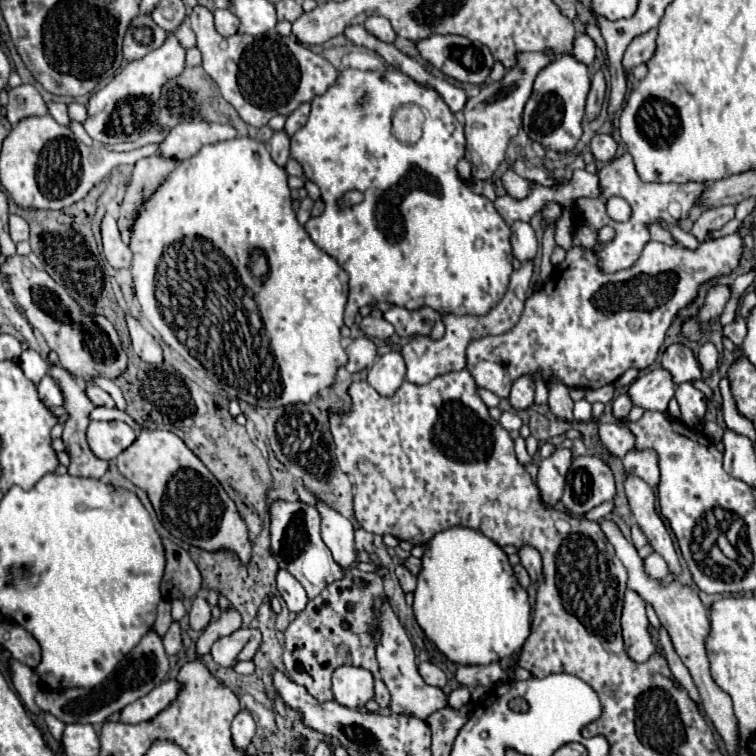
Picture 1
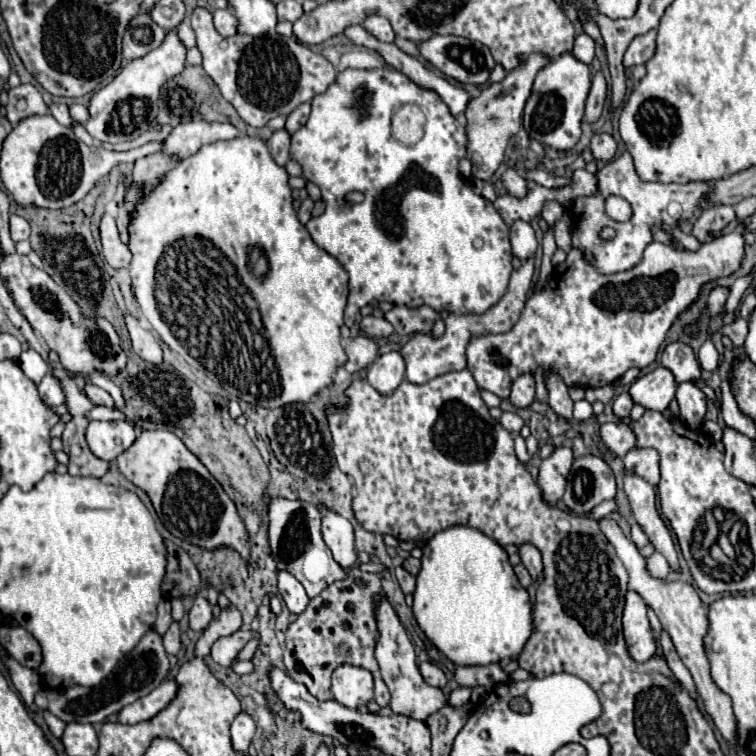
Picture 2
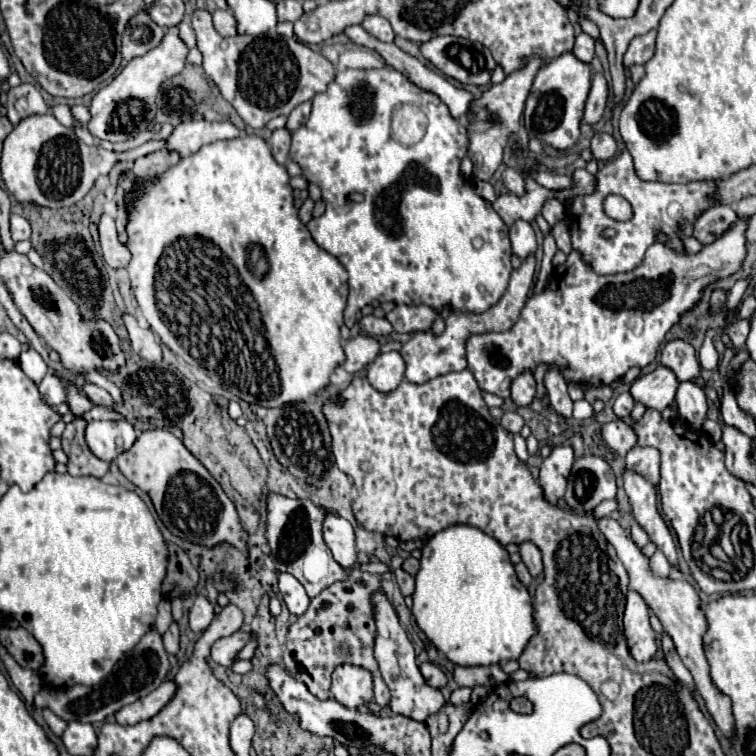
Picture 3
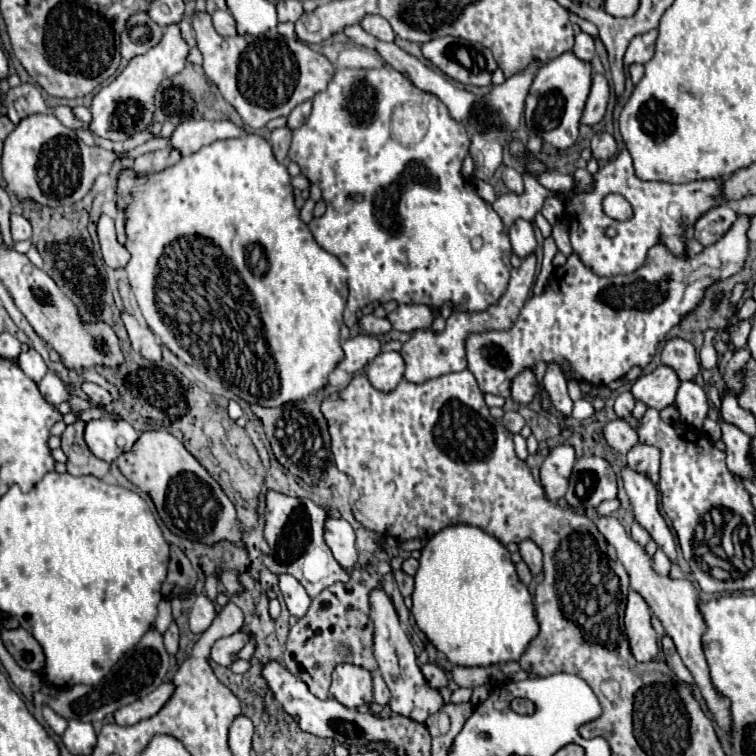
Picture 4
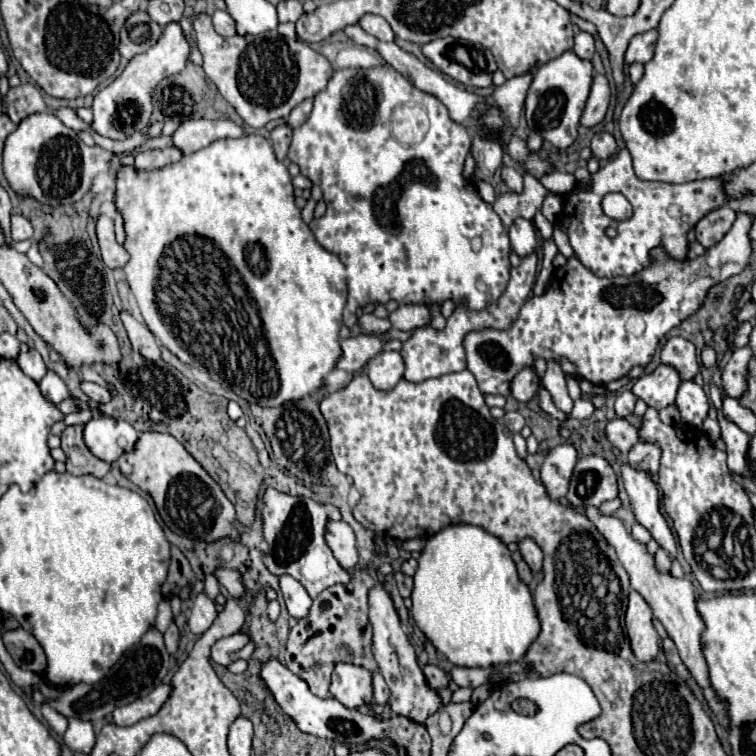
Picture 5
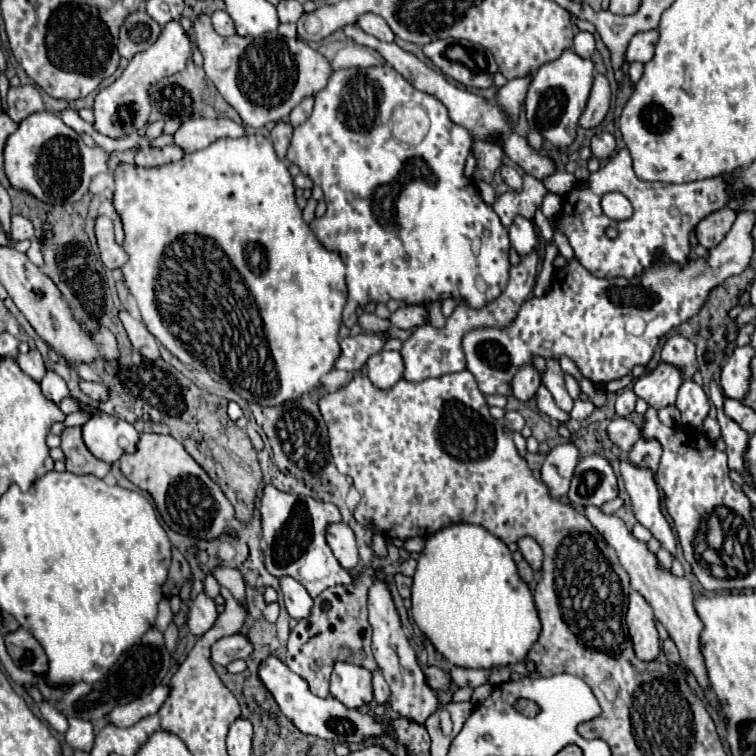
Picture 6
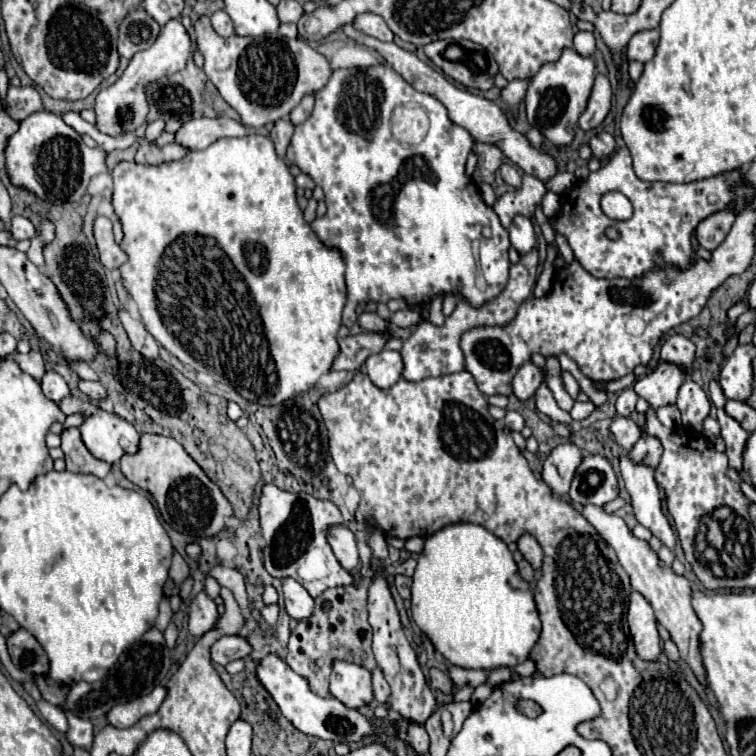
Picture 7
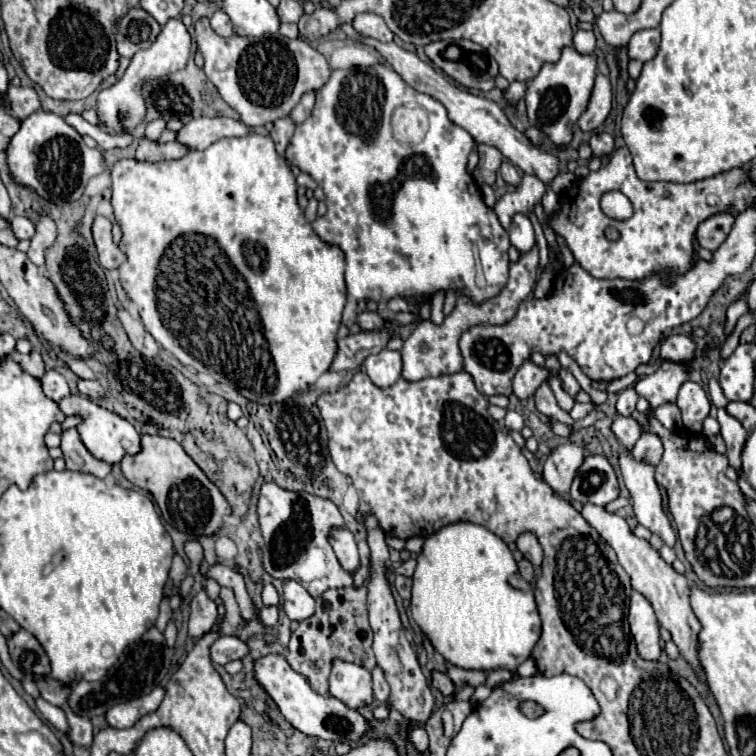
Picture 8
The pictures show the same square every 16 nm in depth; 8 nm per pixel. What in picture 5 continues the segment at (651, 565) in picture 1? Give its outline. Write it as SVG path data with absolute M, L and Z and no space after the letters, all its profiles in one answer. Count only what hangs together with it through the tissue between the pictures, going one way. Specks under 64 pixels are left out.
M658 550L658 552L654 554L654 564L656 564L656 570L658 570L658 572L670 572L672 560L670 560L670 556L668 556L664 550Z

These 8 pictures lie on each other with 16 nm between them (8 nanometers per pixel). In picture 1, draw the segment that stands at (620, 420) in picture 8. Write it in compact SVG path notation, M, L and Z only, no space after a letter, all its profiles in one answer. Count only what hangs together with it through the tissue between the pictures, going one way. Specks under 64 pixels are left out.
M598 424L602 446L618 458L624 458L634 448L634 436L626 426L620 424Z

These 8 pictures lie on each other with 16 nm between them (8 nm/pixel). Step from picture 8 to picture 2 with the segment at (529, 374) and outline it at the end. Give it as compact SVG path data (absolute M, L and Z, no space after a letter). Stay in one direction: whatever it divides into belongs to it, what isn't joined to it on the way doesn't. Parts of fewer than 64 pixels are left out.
M524 374L518 380L514 380L512 384L512 392L510 392L510 402L516 408L526 408L526 398L534 398L534 378Z

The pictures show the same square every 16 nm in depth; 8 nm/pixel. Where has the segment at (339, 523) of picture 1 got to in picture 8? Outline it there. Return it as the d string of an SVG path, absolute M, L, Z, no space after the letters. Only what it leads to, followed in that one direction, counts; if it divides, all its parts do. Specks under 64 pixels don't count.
M344 526L342 528L332 528L328 540L330 540L330 544L334 548L334 554L336 554L338 562L342 564L342 568L352 574L358 568L358 564L360 564L354 534L348 528L344 528Z

